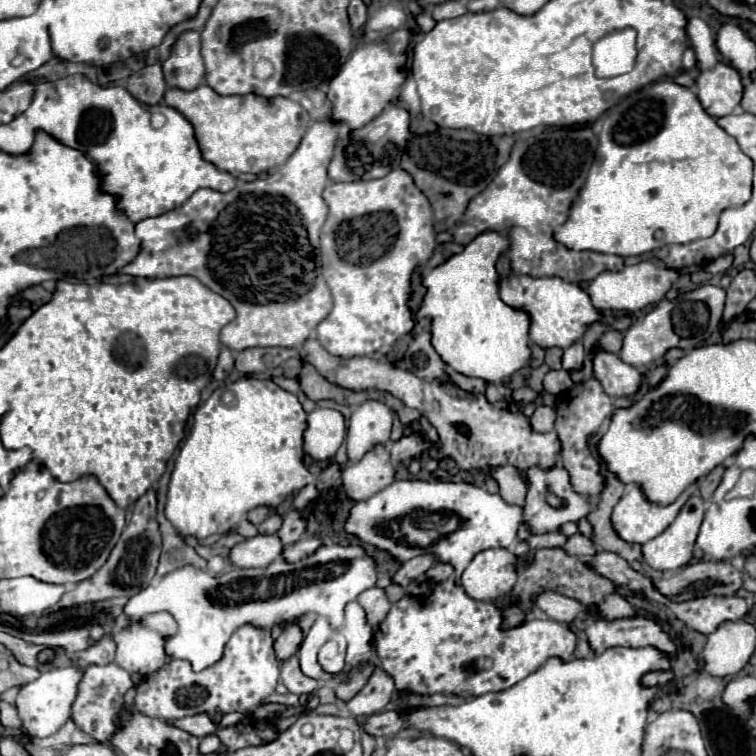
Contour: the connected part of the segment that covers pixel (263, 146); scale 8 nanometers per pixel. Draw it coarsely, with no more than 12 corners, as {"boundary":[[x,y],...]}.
{"boundary":[[169,88],[203,158],[283,166],[311,124],[289,98]]}

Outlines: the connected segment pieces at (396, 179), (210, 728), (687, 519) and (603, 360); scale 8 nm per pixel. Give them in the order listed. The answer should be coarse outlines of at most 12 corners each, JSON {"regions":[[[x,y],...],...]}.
{"regions":[[[405,170],[333,182],[317,340],[371,356],[415,326],[433,210]],[[207,714],[179,718],[173,726],[207,736],[219,728]],[[691,496],[665,532],[643,544],[659,572],[693,558],[703,500]],[[597,350],[593,374],[613,398],[633,396],[643,384],[637,368]]]}

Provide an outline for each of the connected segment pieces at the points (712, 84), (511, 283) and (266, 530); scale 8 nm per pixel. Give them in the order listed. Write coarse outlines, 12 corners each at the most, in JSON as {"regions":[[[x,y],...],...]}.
{"regions":[[[717,64],[697,78],[697,98],[713,118],[739,106],[741,76]],[[509,276],[501,300],[529,314],[529,338],[569,348],[605,322],[579,284]],[[271,512],[265,522],[257,526],[261,534],[277,534],[281,528],[281,516]]]}

